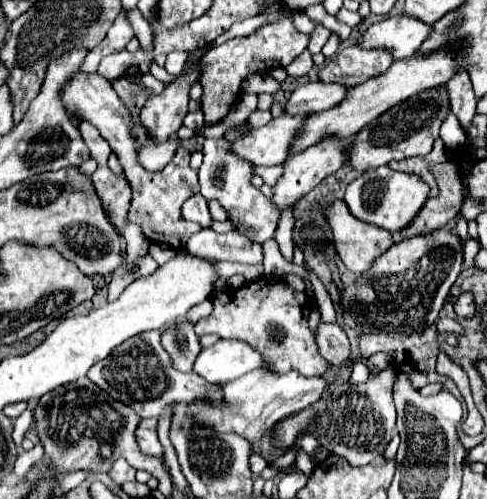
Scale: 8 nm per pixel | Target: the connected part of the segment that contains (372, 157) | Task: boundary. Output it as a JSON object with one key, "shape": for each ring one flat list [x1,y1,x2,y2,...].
{"shape":[[444,85,412,95,410,99,398,103,396,107,392,107,390,111,386,111,384,115,380,115,376,121,372,121,354,135,350,147,352,167,358,171,368,171,388,165,394,159,400,161,412,155,426,155,432,149,432,143,438,137,440,125,448,113,450,113,448,91]]}

